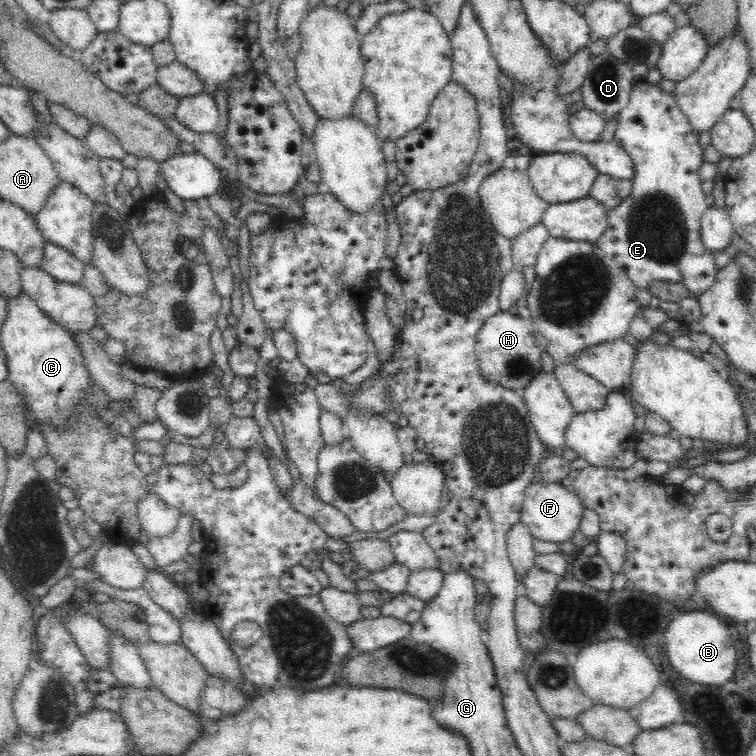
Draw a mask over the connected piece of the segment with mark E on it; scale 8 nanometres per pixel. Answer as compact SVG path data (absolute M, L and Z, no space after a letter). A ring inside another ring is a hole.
M637 80L633 85L632 90L630 92L628 104L619 110L619 119L616 130L613 134L613 139L620 145L624 152L631 158L633 164L633 174L632 176L632 190L628 197L622 199L622 202L616 206L616 208L610 208L607 210L607 228L604 230L604 233L600 235L598 240L594 243L600 251L608 256L608 258L614 260L614 263L623 269L623 271L628 275L628 278L633 282L633 285L636 289L636 300L638 301L639 308L661 308L666 311L666 315L668 319L674 319L678 321L679 324L687 327L689 323L693 321L700 321L702 316L702 312L700 310L699 304L694 297L688 297L678 301L667 301L662 300L659 297L656 297L652 291L650 291L650 286L654 284L654 282L680 282L690 290L690 292L694 292L695 296L698 296L700 293L703 293L705 290L708 290L716 282L716 275L718 270L714 267L716 264L714 263L713 252L706 249L706 246L703 244L701 237L701 226L700 220L704 215L704 212L709 208L708 204L705 202L704 190L702 190L703 178L700 177L700 168L703 166L703 150L702 145L700 145L700 133L696 132L696 129L692 128L690 125L690 121L688 121L688 117L684 115L682 109L680 109L680 105L678 105L678 101L676 101L676 97L673 93L669 93L664 91L659 84L650 83L647 80Z

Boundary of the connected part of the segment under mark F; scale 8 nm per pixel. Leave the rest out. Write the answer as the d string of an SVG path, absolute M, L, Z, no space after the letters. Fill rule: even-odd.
M546 481L532 482L524 492L524 504L522 504L521 523L528 528L535 540L547 540L548 542L569 541L574 532L579 530L579 524L584 514L582 497L562 483Z

